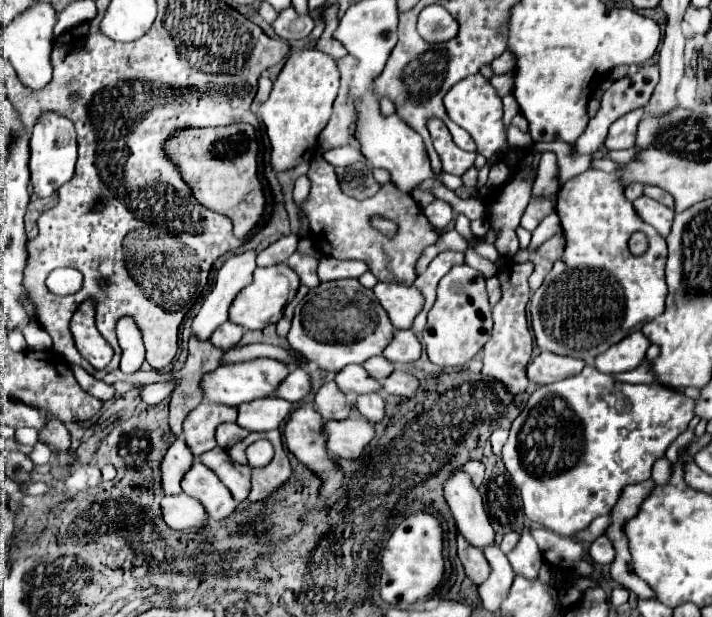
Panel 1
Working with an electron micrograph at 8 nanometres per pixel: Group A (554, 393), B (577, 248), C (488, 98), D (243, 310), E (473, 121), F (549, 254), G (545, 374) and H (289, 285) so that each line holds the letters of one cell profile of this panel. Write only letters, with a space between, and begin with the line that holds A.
A
B
C E
D H
F
G

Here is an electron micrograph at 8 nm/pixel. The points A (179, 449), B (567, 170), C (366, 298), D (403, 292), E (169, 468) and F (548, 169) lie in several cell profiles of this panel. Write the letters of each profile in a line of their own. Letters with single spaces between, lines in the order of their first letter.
A E
B
C
D
F

